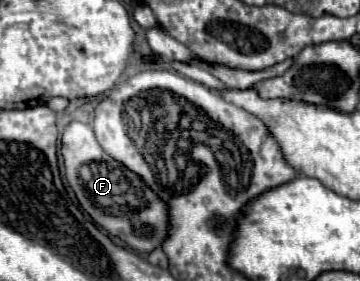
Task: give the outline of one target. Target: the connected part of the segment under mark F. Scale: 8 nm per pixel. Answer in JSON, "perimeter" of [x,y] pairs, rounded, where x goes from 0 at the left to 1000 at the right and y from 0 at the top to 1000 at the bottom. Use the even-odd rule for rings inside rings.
{"perimeter":[[[186,441],[169,505],[186,641],[208,676],[219,726],[258,776],[258,790],[386,897],[419,897],[425,883],[442,883],[464,840],[464,747],[453,719],[431,705],[431,683],[408,676],[403,648],[381,619],[364,619],[286,541],[247,441]]]}

